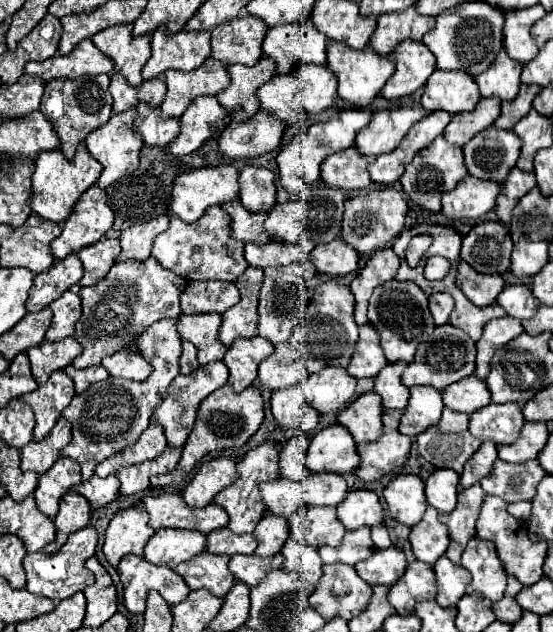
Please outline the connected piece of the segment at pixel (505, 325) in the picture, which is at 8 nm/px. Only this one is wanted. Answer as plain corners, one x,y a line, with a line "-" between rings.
498,318
492,320
484,326
484,334
482,338
476,342
478,348
478,356
476,356
476,376
480,380
484,380
490,372
490,358
494,356
494,350
502,344
506,344
510,338
518,338
518,334
522,334
524,328
520,324
518,318

